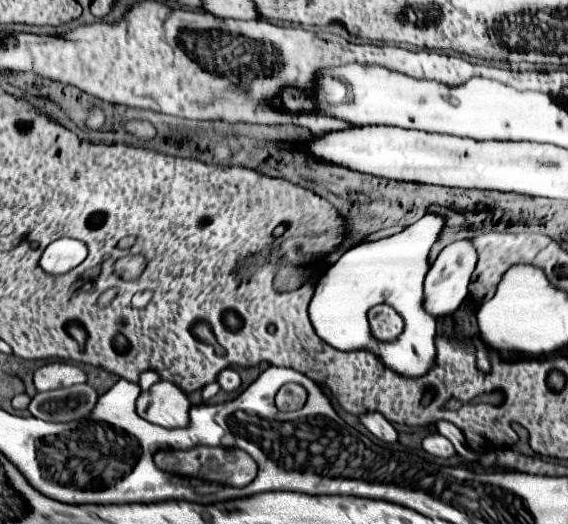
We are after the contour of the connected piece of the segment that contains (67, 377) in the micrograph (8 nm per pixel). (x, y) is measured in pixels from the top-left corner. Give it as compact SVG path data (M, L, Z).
M59 360L48 362L43 367L35 369L33 373L33 383L37 391L71 387L85 381L87 381L87 373L79 365Z

